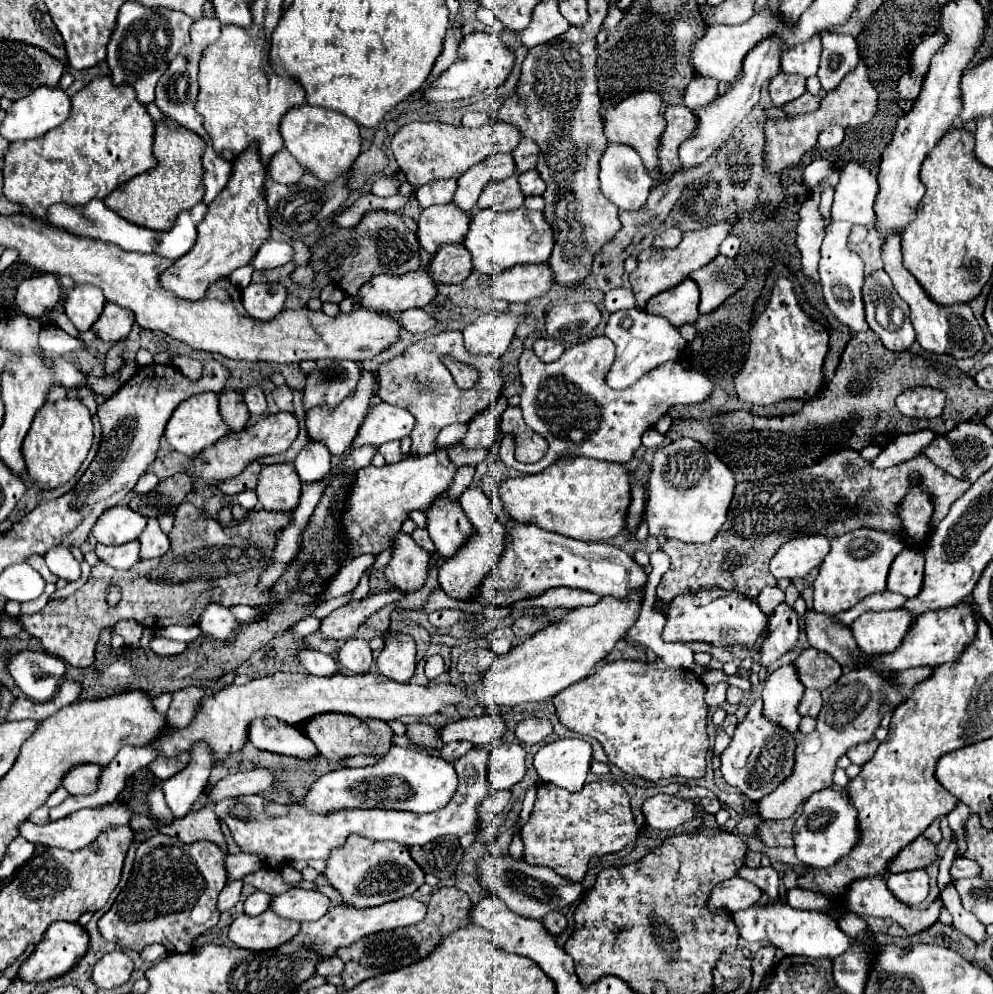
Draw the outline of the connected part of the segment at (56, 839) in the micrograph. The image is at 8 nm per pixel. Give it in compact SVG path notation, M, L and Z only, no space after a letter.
M112 802L108 806L104 806L104 810L92 810L92 808L84 808L78 810L74 814L70 814L68 818L62 818L60 822L50 822L44 826L32 824L32 822L22 822L18 826L18 832L22 838L26 838L28 842L34 844L42 844L48 848L66 848L66 850L80 850L84 846L88 846L90 842L96 840L96 836L100 834L100 830L104 830L104 826L114 826L114 824L128 824L128 816L130 816L130 806L120 804L120 802Z

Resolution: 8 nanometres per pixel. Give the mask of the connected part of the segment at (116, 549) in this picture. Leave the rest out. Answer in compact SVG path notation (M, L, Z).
M132 540L132 542L120 544L120 546L98 544L96 554L102 562L106 562L106 564L118 568L118 570L128 570L140 560L140 542Z

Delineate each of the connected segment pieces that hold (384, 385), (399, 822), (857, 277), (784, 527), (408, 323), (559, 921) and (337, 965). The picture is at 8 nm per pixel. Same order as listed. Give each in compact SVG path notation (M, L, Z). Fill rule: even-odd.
M440 332L436 336L422 338L414 344L410 344L400 356L396 356L390 362L380 364L378 368L380 376L380 388L378 396L382 402L388 402L392 406L400 406L408 412L412 412L416 424L410 434L412 438L412 456L424 456L436 452L436 438L442 428L462 422L468 424L480 410L488 408L490 402L502 392L502 376L500 376L500 362L492 354L474 356L464 348L462 332ZM440 354L450 354L452 358L472 364L480 370L480 380L470 390L460 390L454 384L452 374L448 368L440 362Z
M472 748L462 758L454 762L456 774L458 774L458 790L444 806L442 810L430 812L430 814L414 814L414 812L398 812L398 810L342 810L342 814L308 814L296 800L290 798L288 792L270 794L268 800L274 800L278 804L286 804L290 808L290 814L284 818L266 818L262 814L262 796L238 796L238 798L224 798L216 802L216 816L220 822L224 822L238 846L244 852L256 852L264 866L278 866L286 864L288 860L310 860L310 858L322 858L326 860L330 850L336 846L342 846L350 834L360 834L370 840L394 840L402 846L424 846L432 842L438 836L462 836L468 832L474 832L478 826L478 814L476 806L478 802L488 794L490 786L486 780L486 762L488 762L488 750Z
M841 221L834 222L825 231L822 242L822 258L818 266L822 292L828 308L836 314L836 318L846 324L852 332L864 332L868 330L868 324L864 320L864 304L862 304L862 282L864 282L864 262L858 254L848 250L848 236L851 233L852 224Z
M842 451L822 458L814 466L736 484L728 518L712 542L686 544L668 538L662 544L662 552L670 556L670 568L664 572L662 582L656 588L658 596L664 602L670 602L676 594L718 586L740 592L746 598L756 598L764 586L776 586L776 578L770 574L768 562L778 548L792 538L812 534L834 538L860 526L898 532L900 520L896 518L896 506L908 492L908 478L912 474L918 474L920 486L932 494L932 528L936 528L936 522L948 514L950 504L970 486L970 482L960 482L950 474L944 474L944 470L932 466L924 456L916 456L886 470L876 470L868 460L862 460L858 452ZM848 466L854 466L856 470L848 472Z
M412 308L412 310L404 310L400 314L400 322L402 322L402 328L412 332L412 334L424 334L432 328L438 326L436 318L434 316L428 316L428 312L420 310L420 308Z
M548 912L548 916L542 918L542 924L552 936L558 936L566 930L566 916L562 912Z
M336 956L334 958L322 958L316 964L316 974L318 976L330 976L330 974L340 976L342 968L344 968L344 964L340 962L340 958L336 958Z

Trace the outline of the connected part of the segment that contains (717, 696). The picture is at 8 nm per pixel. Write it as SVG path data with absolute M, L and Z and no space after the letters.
M720 682L720 684L716 684L716 686L710 686L708 690L706 690L706 702L708 702L708 706L710 708L718 708L718 706L722 706L724 702L726 702L726 690L728 690L728 682Z

